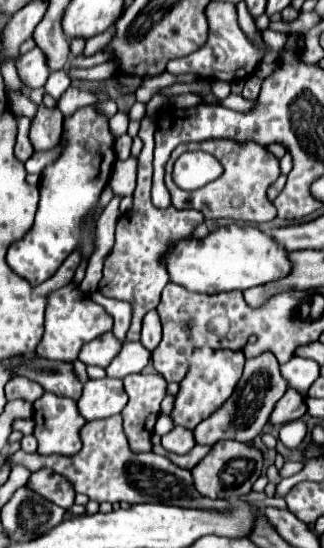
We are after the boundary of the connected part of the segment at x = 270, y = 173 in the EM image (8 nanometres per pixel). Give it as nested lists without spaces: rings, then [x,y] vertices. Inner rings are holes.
[[[203,140],[201,144],[181,144],[175,148],[171,154],[169,162],[175,164],[183,148],[191,150],[203,150],[213,154],[221,166],[225,168],[223,174],[205,184],[205,188],[199,190],[181,190],[173,178],[171,178],[171,204],[175,208],[195,208],[203,212],[205,220],[217,220],[217,218],[231,218],[231,220],[241,220],[241,222],[269,222],[275,218],[275,208],[267,200],[267,188],[271,182],[277,180],[281,174],[279,170],[279,158],[275,158],[267,148],[261,148],[259,144],[233,144],[233,140]]]

